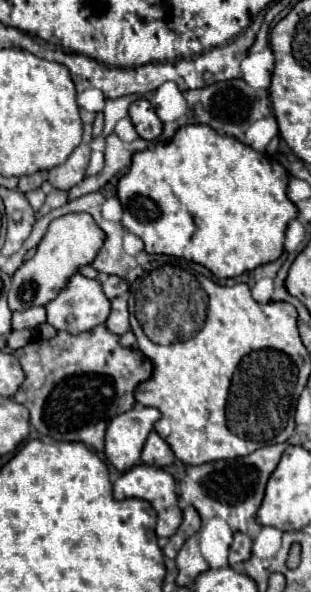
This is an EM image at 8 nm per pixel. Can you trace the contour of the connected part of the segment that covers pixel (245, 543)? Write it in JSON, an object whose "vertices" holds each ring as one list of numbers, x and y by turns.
{"vertices":[[236,532,234,534,234,542,230,546,230,556,228,556,230,566,234,566,236,562,244,562,250,556,252,556,252,540,246,534]]}

